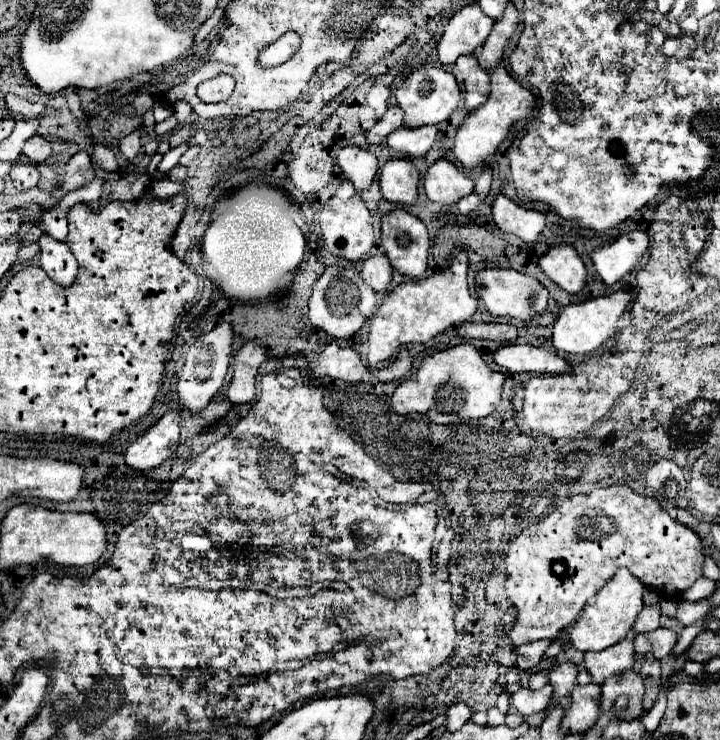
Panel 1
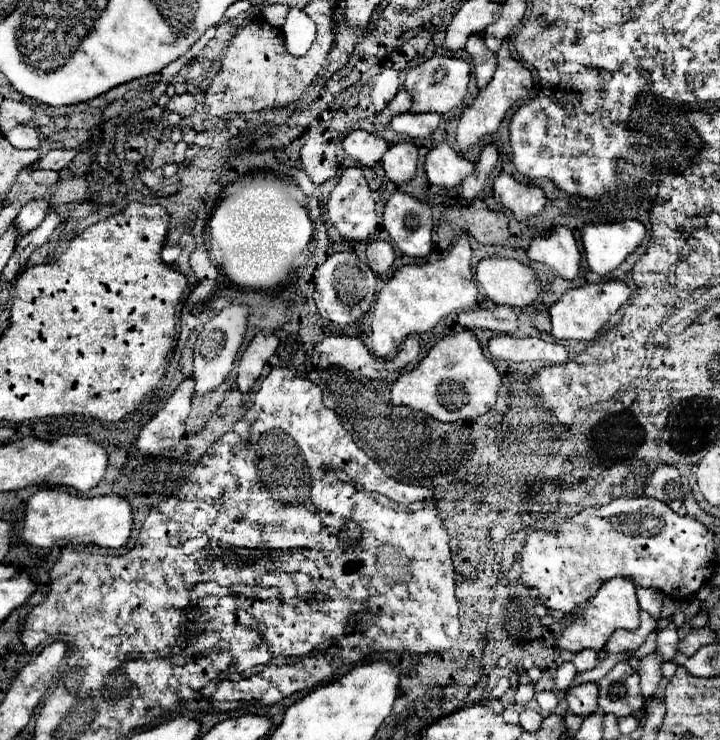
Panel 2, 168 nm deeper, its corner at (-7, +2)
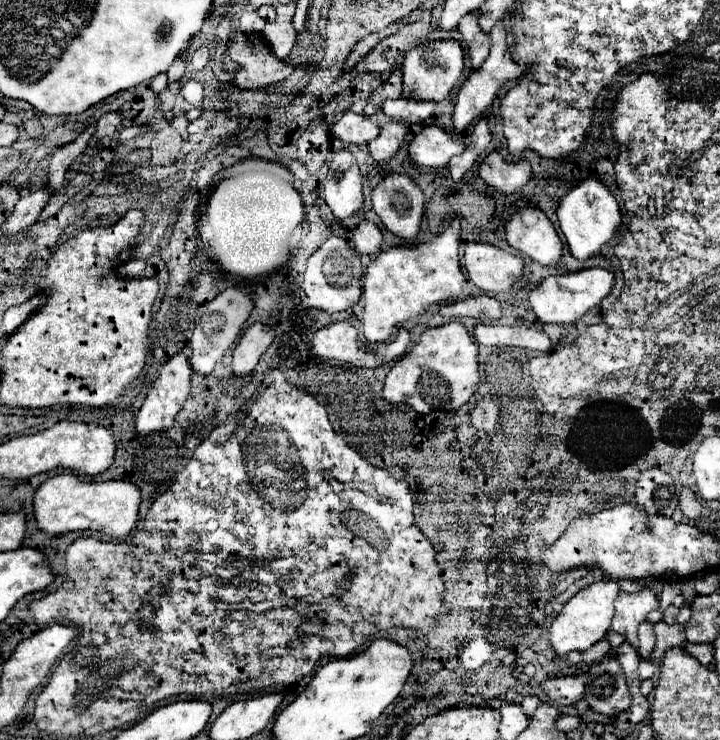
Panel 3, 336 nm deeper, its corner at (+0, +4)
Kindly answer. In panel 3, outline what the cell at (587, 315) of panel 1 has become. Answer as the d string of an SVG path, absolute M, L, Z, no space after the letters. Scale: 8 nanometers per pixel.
M585 268L571 274L547 276L537 284L537 288L529 292L529 304L541 322L573 324L611 292L613 282L615 282L613 274L605 268Z

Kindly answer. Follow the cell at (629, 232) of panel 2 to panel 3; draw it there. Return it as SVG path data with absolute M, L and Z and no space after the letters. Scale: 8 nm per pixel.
M587 176L569 194L565 194L559 200L557 220L559 220L559 228L565 236L565 242L571 250L571 254L577 260L587 260L593 254L597 254L605 242L609 242L613 238L613 234L617 232L617 228L621 224L621 212L619 212L617 200L609 192L609 188L599 178Z

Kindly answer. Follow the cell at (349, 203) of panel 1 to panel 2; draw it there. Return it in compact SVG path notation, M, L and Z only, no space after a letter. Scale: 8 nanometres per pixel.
M346 168L340 176L340 182L336 184L330 200L328 200L328 214L338 230L338 234L348 242L366 242L376 232L376 204L372 200L370 188L366 178L362 176L360 168Z

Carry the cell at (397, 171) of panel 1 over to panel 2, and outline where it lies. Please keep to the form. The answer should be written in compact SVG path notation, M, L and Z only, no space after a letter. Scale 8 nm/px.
M398 142L392 144L384 154L382 168L394 184L402 186L416 176L416 162L418 162L418 148L414 146L414 142Z

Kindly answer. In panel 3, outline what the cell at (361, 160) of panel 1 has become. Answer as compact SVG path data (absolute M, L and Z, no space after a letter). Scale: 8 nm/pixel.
M345 110L345 114L333 124L333 134L343 142L367 144L379 134L379 126L369 116L359 116L353 110Z

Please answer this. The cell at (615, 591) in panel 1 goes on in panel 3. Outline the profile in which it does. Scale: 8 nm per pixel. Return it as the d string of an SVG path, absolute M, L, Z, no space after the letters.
M601 580L591 586L581 588L561 610L561 614L553 620L549 634L551 646L557 656L567 656L571 650L587 650L589 646L597 644L611 628L613 618L613 602L619 594L619 584L615 580Z

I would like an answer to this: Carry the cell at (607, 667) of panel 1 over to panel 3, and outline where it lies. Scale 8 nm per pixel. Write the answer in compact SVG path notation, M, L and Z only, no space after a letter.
M641 588L639 592L619 590L611 630L623 634L631 646L639 646L637 628L655 608L659 608L659 600L649 588Z

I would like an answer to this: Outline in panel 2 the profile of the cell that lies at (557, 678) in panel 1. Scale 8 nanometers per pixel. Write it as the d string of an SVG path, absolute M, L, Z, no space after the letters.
M592 650L578 652L578 654L576 654L576 658L572 660L572 664L576 666L576 670L578 670L578 672L592 670L592 668L598 664L598 660L596 660L596 652L592 652Z

